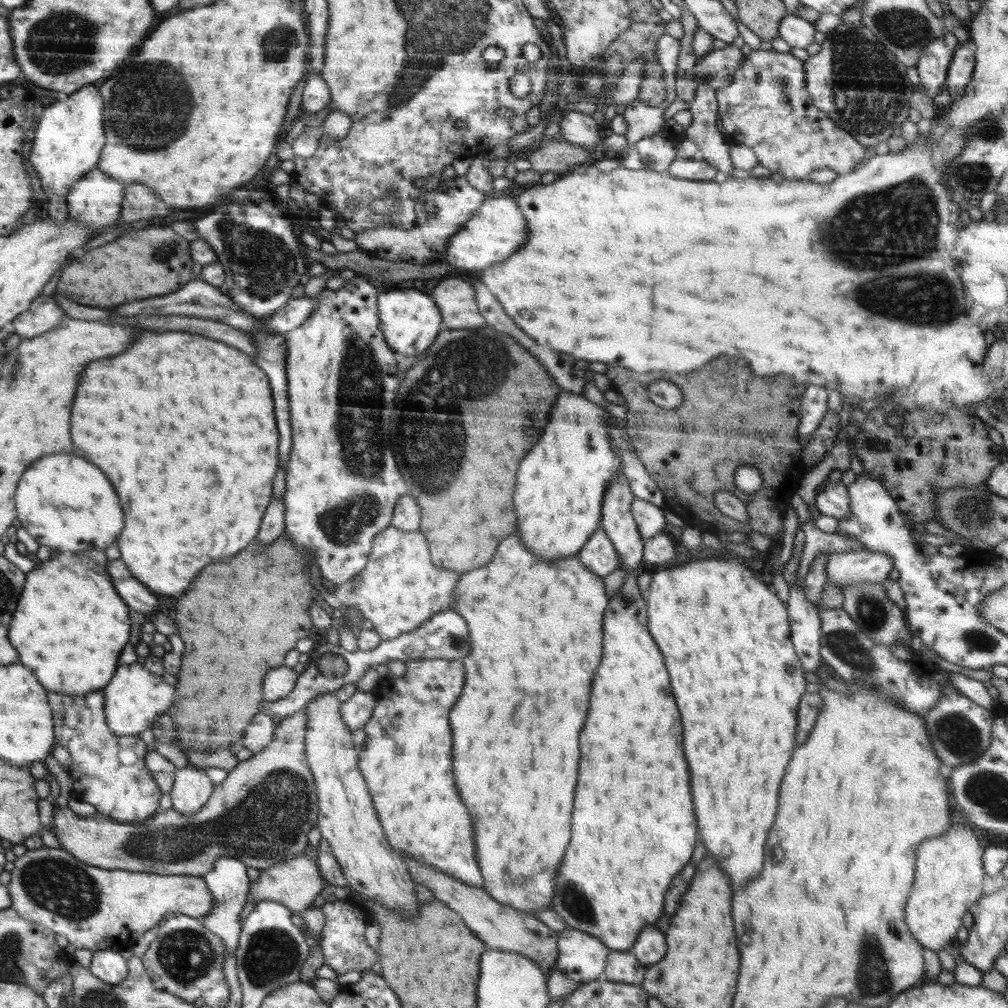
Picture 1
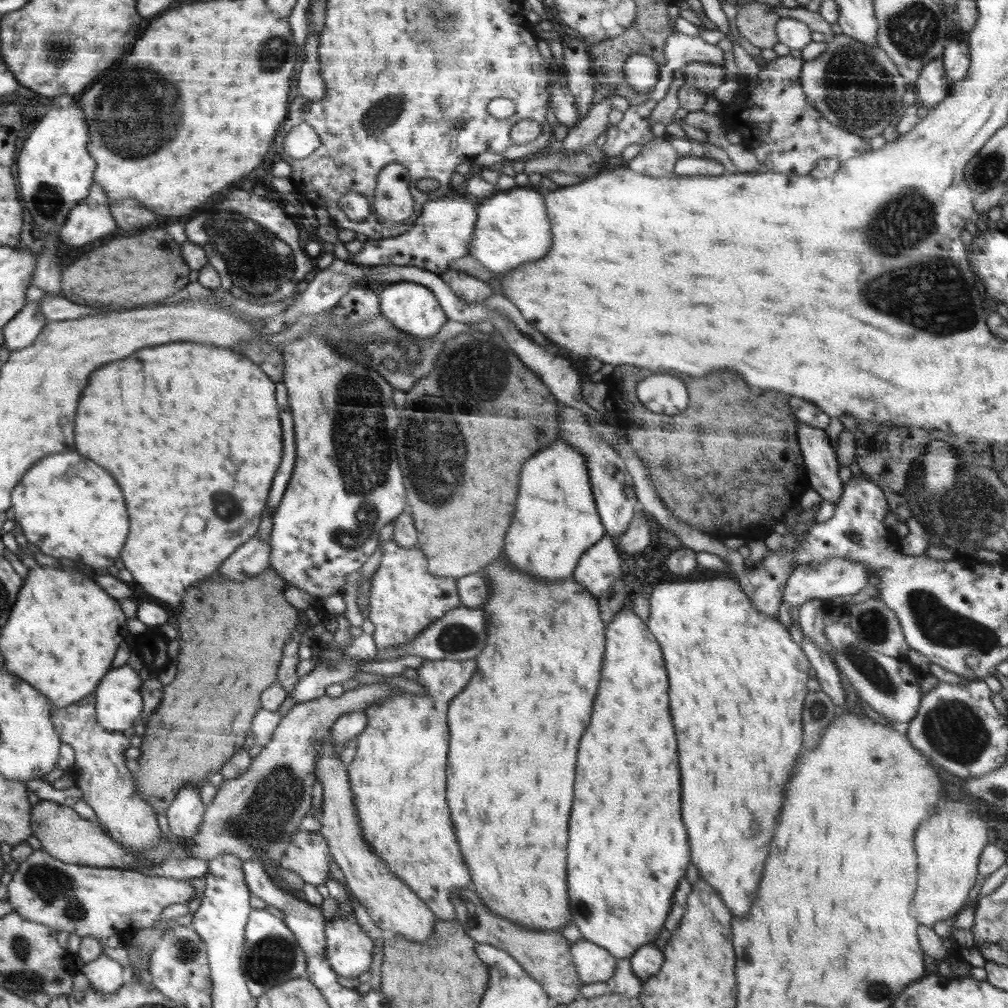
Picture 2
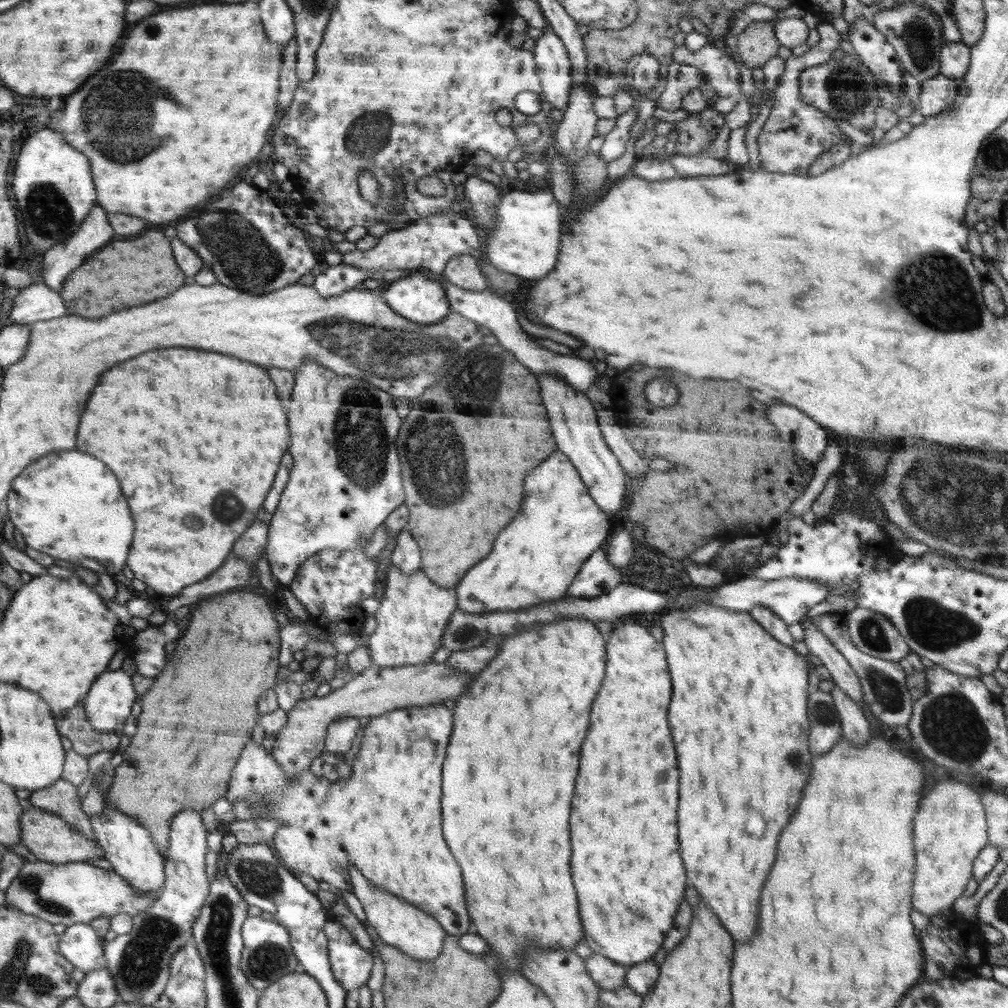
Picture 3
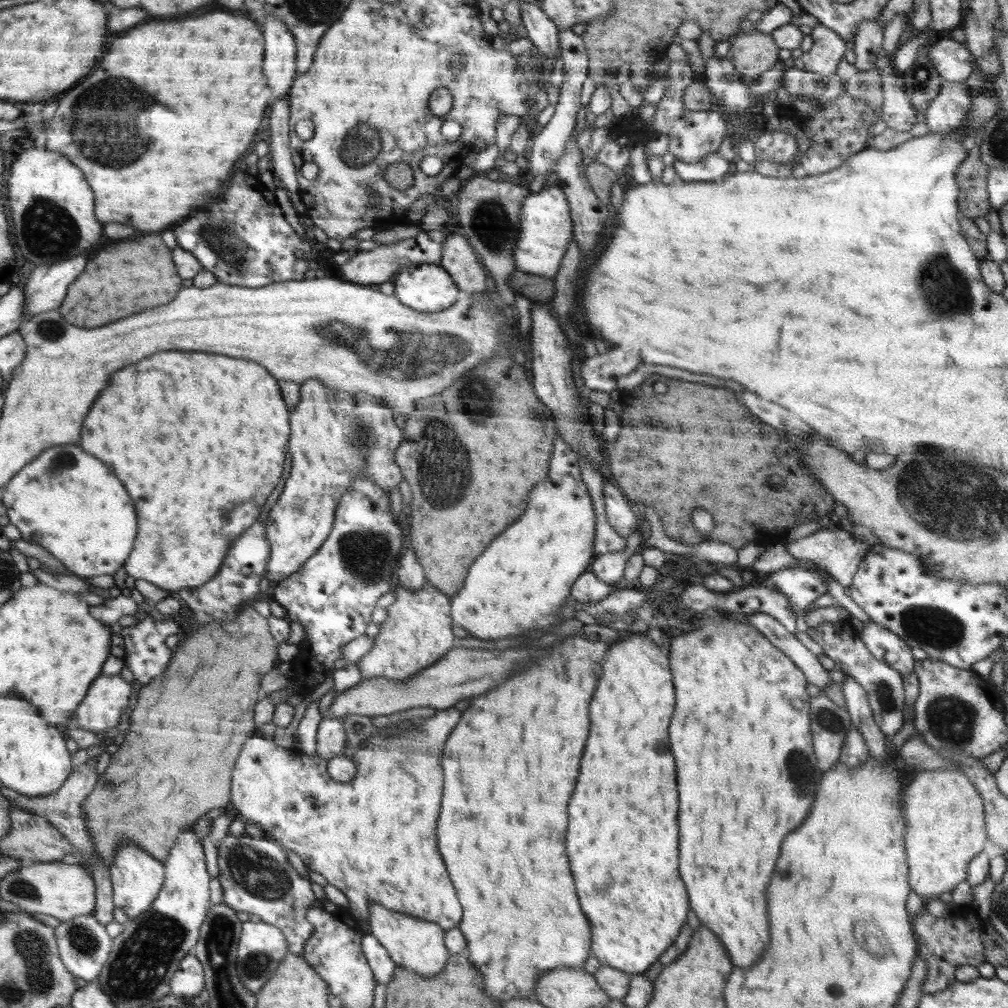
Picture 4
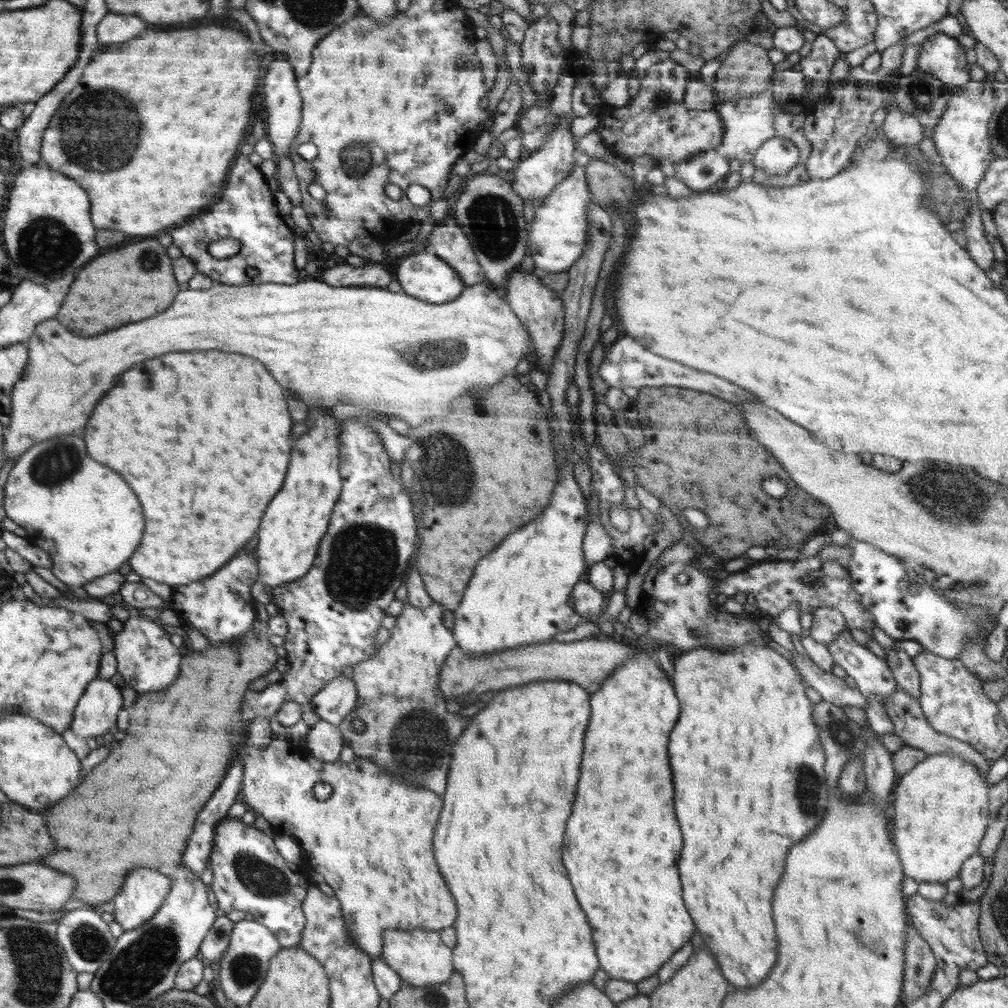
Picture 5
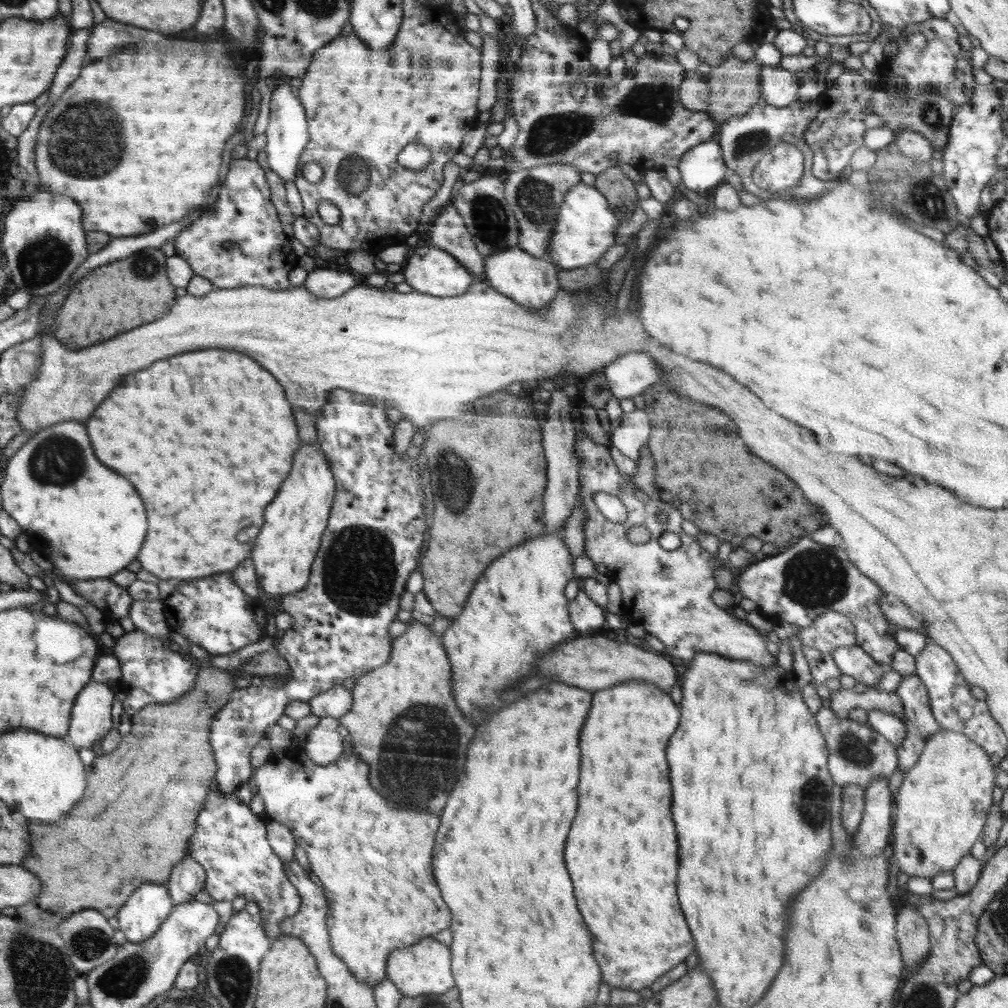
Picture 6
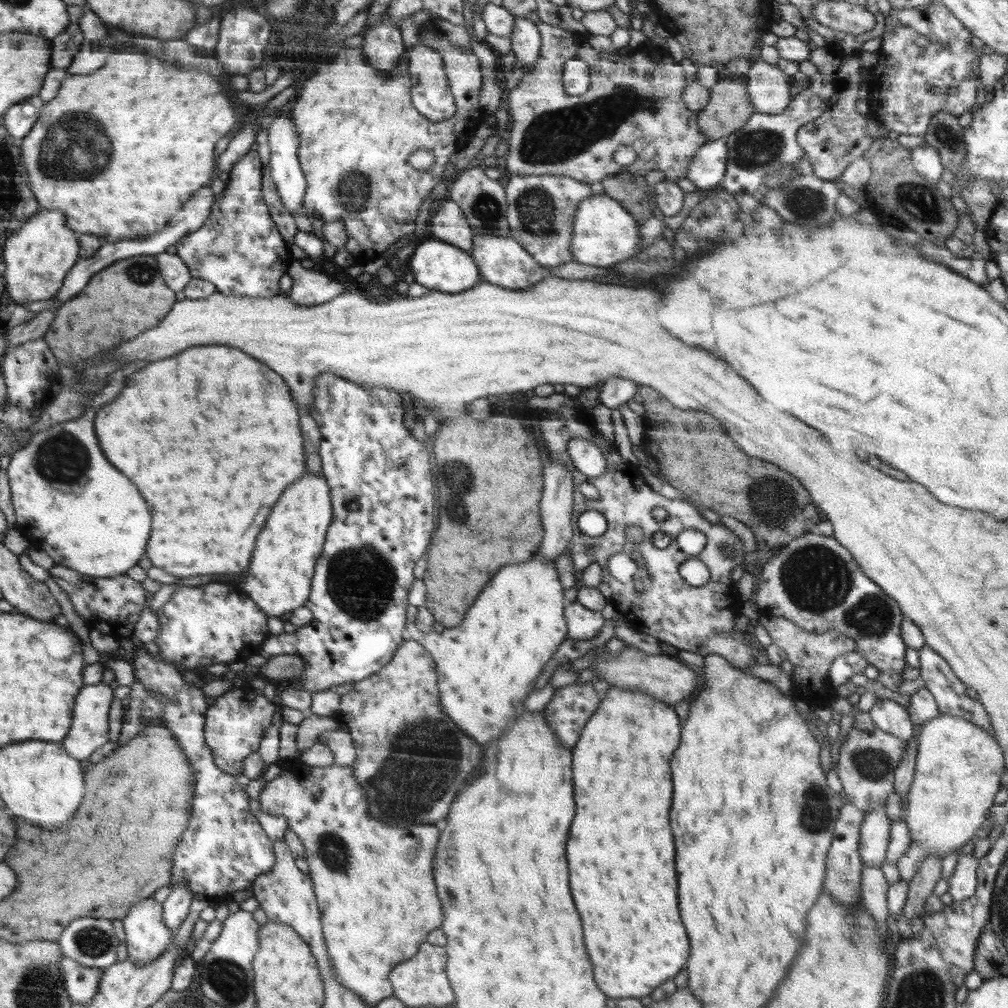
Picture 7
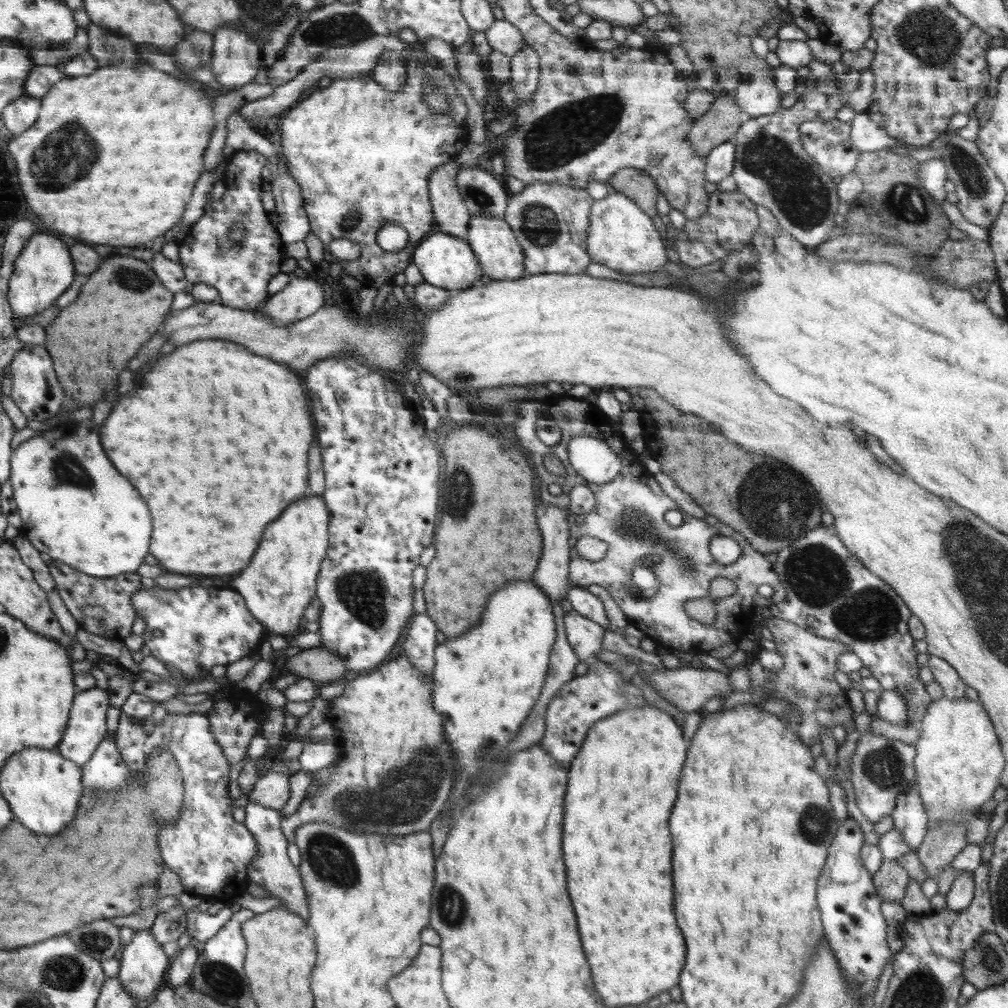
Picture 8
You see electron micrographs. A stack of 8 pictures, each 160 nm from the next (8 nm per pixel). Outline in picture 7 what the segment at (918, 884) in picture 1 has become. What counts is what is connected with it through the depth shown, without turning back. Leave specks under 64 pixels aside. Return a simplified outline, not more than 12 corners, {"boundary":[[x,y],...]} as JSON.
{"boundary":[[951,714],[922,723],[895,863],[961,848],[1005,770],[988,731]]}

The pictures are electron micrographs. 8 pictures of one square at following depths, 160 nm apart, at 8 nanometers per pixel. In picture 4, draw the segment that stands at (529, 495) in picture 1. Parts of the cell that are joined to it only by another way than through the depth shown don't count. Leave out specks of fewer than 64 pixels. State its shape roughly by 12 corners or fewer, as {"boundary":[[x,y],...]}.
{"boundary":[[558,435],[550,482],[470,566],[456,626],[496,640],[561,622],[594,509]]}

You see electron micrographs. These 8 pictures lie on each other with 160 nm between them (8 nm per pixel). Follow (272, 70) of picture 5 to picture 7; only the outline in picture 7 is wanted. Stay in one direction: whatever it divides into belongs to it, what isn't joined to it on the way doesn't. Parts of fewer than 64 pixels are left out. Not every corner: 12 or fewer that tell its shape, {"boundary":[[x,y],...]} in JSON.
{"boundary":[[292,114],[268,123],[269,166],[278,196],[303,208],[306,179]]}

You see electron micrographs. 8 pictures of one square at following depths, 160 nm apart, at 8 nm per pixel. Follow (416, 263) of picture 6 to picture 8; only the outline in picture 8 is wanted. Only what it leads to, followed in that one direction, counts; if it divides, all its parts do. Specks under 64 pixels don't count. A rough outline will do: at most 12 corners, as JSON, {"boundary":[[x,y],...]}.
{"boundary":[[442,231],[417,246],[424,282],[449,291],[485,280],[465,239]]}

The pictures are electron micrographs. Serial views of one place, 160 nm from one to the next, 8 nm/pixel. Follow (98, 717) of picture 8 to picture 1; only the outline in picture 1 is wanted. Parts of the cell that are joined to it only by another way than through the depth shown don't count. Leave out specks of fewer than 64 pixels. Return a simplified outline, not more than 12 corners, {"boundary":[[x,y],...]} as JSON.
{"boundary":[[120,666],[105,694],[118,736],[152,730],[174,688],[142,668]]}

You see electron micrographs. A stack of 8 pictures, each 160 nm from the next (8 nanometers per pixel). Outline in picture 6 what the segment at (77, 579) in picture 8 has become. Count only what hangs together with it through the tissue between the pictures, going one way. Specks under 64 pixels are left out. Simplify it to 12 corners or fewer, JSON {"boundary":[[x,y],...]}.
{"boundary":[[112,579],[68,583],[110,624],[129,616],[134,601]]}

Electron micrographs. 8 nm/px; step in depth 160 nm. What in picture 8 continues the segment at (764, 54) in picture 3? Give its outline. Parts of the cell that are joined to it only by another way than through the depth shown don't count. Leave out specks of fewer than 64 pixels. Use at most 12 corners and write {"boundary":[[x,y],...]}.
{"boundary":[[734,92],[718,94],[693,122],[691,148],[705,159],[746,118]]}

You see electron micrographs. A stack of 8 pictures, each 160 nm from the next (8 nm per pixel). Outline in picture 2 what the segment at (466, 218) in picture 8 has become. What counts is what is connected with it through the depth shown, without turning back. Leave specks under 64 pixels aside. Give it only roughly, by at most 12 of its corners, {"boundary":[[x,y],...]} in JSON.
{"boundary":[[454,269],[441,279],[467,303],[485,301],[494,290],[488,282]]}

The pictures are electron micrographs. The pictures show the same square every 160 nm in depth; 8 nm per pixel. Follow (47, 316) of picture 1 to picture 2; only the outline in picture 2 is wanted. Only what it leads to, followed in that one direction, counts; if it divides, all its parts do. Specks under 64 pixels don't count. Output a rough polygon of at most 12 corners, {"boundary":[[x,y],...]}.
{"boundary":[[39,302],[2,330],[10,352],[30,346],[47,324]]}

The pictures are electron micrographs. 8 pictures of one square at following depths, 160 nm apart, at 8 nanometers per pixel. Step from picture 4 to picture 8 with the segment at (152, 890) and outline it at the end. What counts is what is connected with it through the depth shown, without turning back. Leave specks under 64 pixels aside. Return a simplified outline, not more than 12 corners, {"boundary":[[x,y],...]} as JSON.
{"boundary":[[150,929],[124,946],[117,977],[141,1007],[170,961]]}

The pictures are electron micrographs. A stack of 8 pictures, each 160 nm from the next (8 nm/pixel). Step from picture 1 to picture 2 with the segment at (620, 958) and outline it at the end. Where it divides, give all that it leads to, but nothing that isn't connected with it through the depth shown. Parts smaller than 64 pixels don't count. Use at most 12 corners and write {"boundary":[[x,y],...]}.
{"boundary":[[617,959],[615,975],[605,984],[592,983],[592,996],[639,996],[643,982],[629,959]]}

